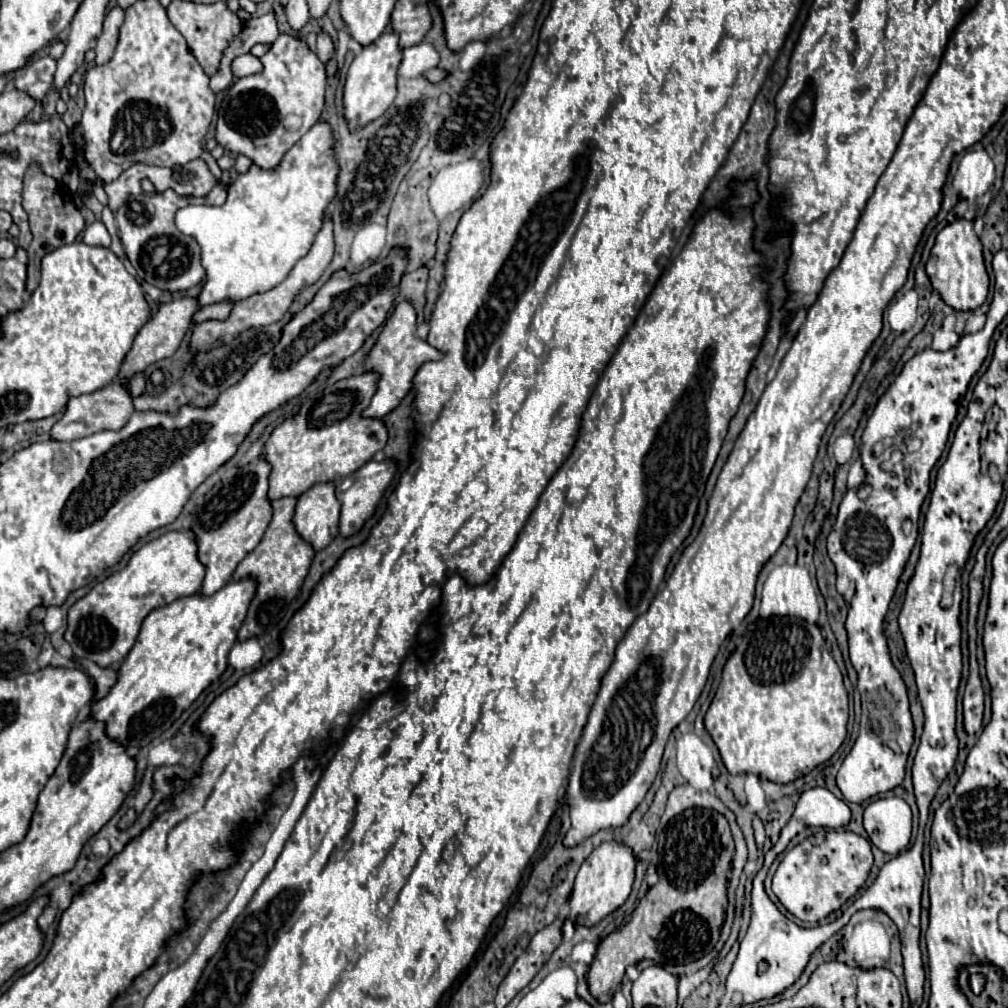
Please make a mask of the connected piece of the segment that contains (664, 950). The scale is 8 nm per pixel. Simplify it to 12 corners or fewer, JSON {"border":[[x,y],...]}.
{"border":[[673,792],[659,882],[587,974],[609,1002],[629,964],[689,964],[719,940],[735,856],[721,812]]}

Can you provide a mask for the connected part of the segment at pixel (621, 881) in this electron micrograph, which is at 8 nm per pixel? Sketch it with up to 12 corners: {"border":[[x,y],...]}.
{"border":[[603,842],[583,862],[569,918],[593,926],[623,906],[637,856]]}

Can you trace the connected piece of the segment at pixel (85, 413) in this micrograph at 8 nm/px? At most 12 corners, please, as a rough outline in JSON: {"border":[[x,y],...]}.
{"border":[[125,382],[67,402],[55,440],[121,430],[135,412]]}

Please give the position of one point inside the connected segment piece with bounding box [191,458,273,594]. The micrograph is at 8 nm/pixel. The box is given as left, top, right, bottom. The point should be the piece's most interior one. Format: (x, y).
(229, 526)

